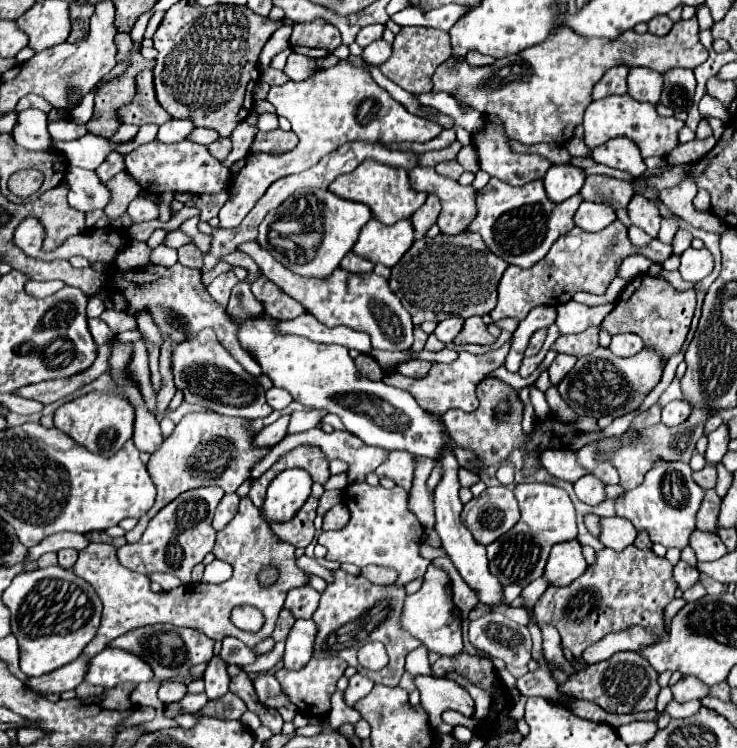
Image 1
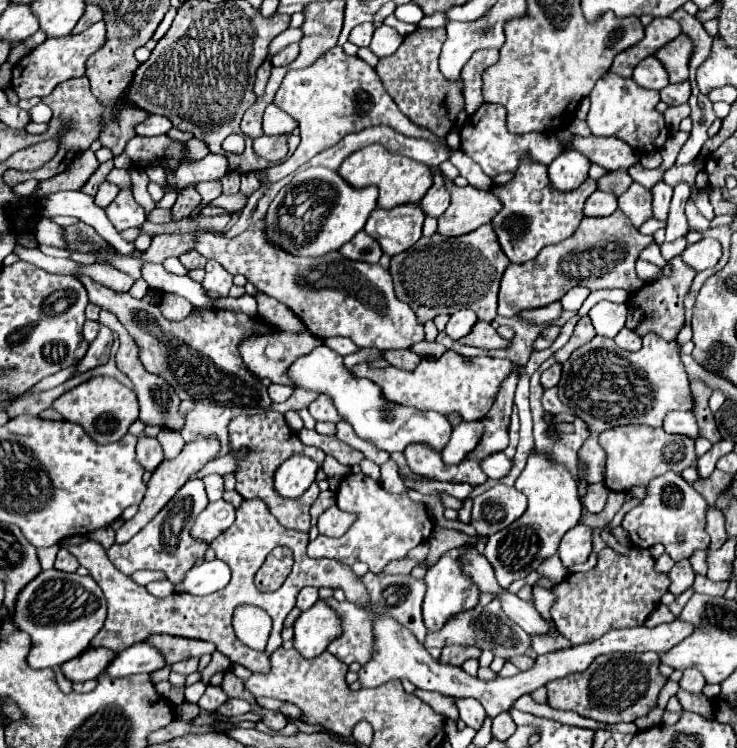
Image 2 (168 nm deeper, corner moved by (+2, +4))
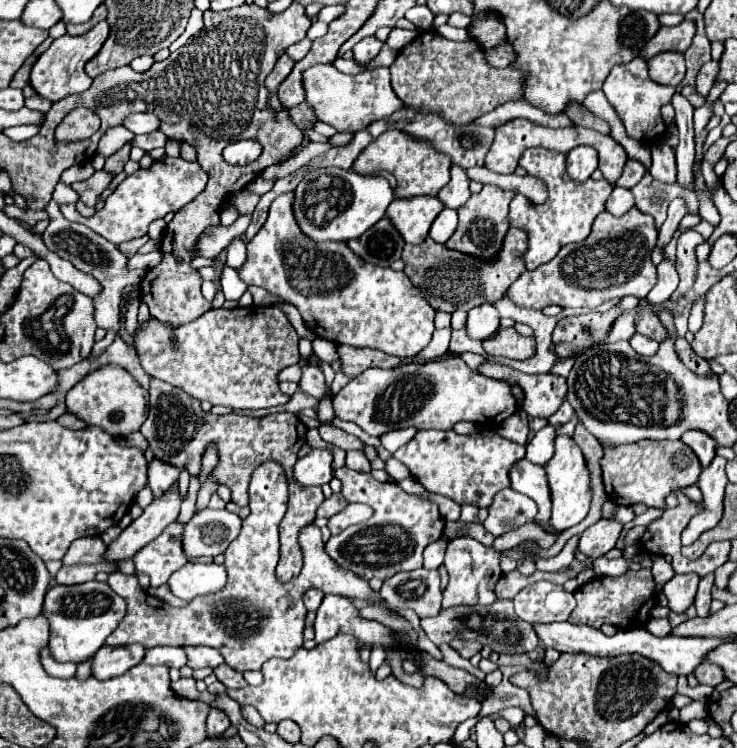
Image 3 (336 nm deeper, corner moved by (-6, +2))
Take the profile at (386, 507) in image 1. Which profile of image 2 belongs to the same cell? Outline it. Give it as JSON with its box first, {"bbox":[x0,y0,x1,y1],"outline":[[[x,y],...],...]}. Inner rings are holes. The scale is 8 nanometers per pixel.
{"bbox":[308,474,434,572],"outline":[[[348,474],[342,478],[336,490],[338,508],[356,514],[350,530],[340,538],[318,536],[308,544],[310,558],[332,558],[346,566],[354,562],[366,562],[370,572],[382,572],[390,560],[402,560],[408,552],[420,542],[428,540],[434,524],[424,508],[418,508],[406,494],[390,494],[382,488],[380,482],[364,476],[364,474]]]}

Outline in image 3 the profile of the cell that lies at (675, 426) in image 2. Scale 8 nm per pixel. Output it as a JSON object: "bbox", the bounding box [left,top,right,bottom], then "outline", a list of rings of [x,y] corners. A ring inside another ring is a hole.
{"bbox":[682,430,716,468],"outline":[[[688,430],[682,436],[682,442],[692,448],[692,452],[698,456],[702,468],[706,468],[716,456],[716,442],[708,434],[702,434],[700,430]]]}

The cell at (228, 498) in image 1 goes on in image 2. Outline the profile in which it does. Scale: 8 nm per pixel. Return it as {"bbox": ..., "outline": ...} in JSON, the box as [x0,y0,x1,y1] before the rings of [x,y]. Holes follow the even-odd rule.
{"bbox":[194,500,234,542],"outline":[[[226,500],[210,502],[194,524],[194,536],[212,542],[220,532],[230,528],[232,522],[234,522],[234,506],[230,502]]]}

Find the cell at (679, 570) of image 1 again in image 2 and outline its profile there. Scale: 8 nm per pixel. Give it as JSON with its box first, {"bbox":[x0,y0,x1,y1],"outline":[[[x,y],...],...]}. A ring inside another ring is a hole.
{"bbox":[668,560,694,594],"outline":[[[680,560],[680,562],[676,562],[674,566],[672,566],[672,570],[668,572],[668,576],[670,576],[670,580],[672,580],[672,584],[670,584],[670,592],[672,594],[682,594],[684,590],[688,590],[690,586],[692,586],[692,582],[694,582],[694,570],[692,570],[692,566],[690,566],[690,562],[688,560]]]}

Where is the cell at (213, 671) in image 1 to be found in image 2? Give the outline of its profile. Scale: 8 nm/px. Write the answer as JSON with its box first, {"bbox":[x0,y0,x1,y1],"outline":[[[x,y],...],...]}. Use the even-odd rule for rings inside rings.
{"bbox":[198,684,228,712],"outline":[[[208,684],[204,696],[198,700],[198,706],[216,712],[216,708],[218,708],[220,704],[226,702],[226,698],[228,698],[228,696],[226,696],[226,692],[224,692],[220,686],[212,686],[212,684]]]}

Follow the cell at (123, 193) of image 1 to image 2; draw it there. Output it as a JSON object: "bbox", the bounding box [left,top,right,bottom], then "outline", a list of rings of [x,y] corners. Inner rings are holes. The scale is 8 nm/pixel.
{"bbox":[96,182,120,208],"outline":[[[112,182],[100,184],[98,194],[96,194],[96,204],[98,204],[100,208],[106,208],[106,206],[118,196],[118,192],[120,192],[120,188],[118,188],[116,184],[112,184]]]}

